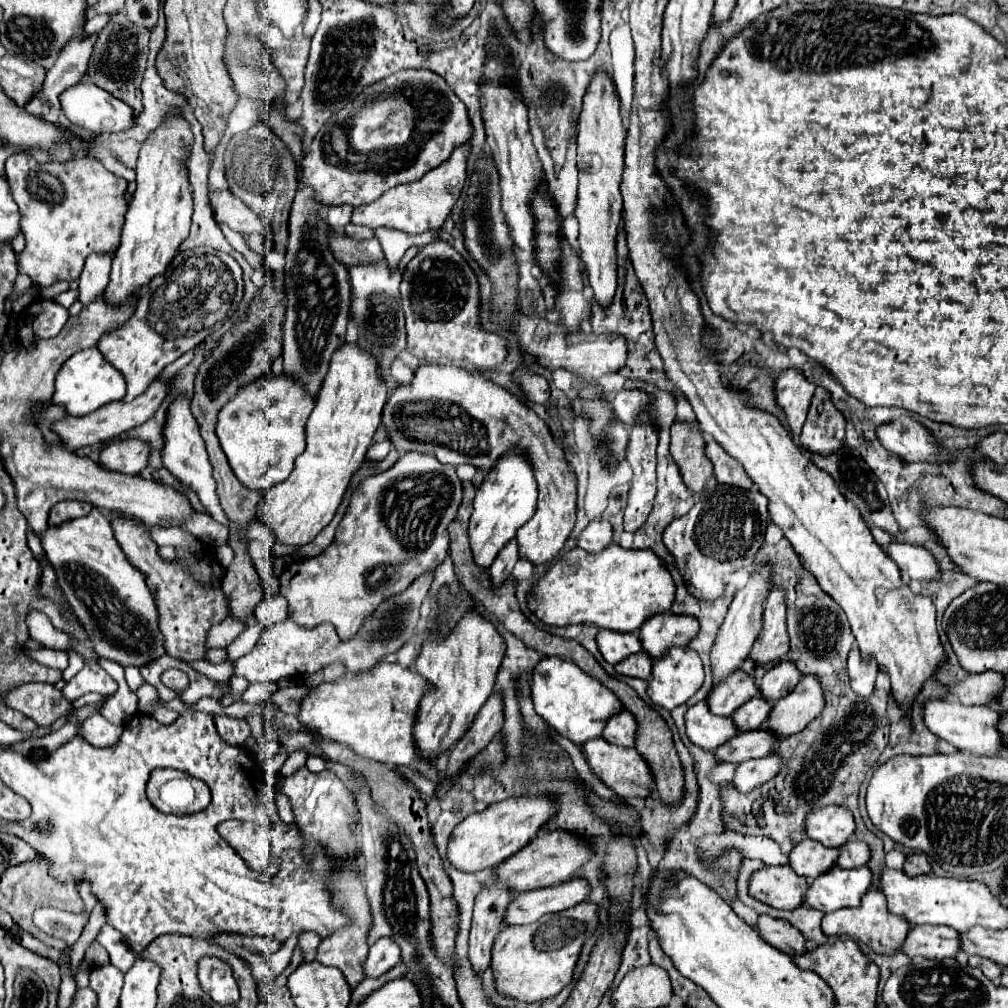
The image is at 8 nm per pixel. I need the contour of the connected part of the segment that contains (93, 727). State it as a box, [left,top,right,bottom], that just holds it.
[76,713,122,747]

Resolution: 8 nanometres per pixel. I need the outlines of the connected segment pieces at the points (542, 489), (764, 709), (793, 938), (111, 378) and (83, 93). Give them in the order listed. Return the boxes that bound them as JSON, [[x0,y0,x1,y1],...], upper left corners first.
[[382,363,576,563],[732,695,772,731],[756,915,806,955],[52,347,126,415],[60,81,134,133]]

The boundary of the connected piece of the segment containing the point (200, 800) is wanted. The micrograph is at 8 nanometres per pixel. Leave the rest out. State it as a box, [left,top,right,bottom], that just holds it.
[146,769,210,815]

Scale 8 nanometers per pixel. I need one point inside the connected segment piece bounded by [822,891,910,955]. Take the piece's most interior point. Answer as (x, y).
(875, 927)

